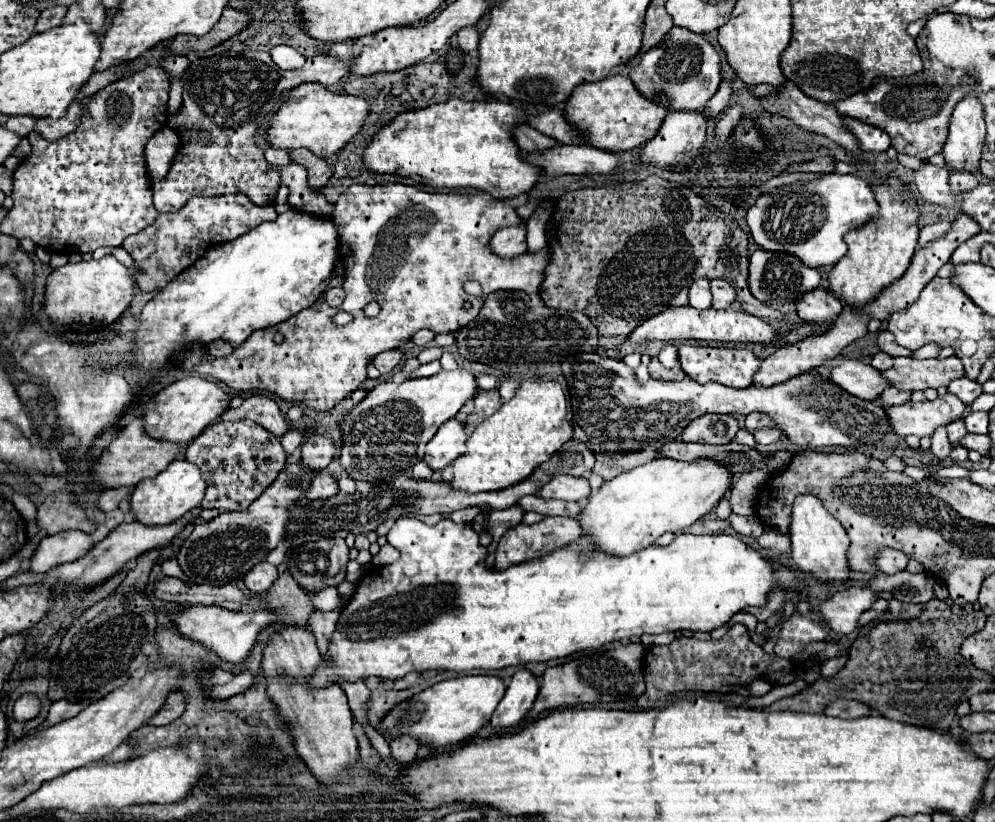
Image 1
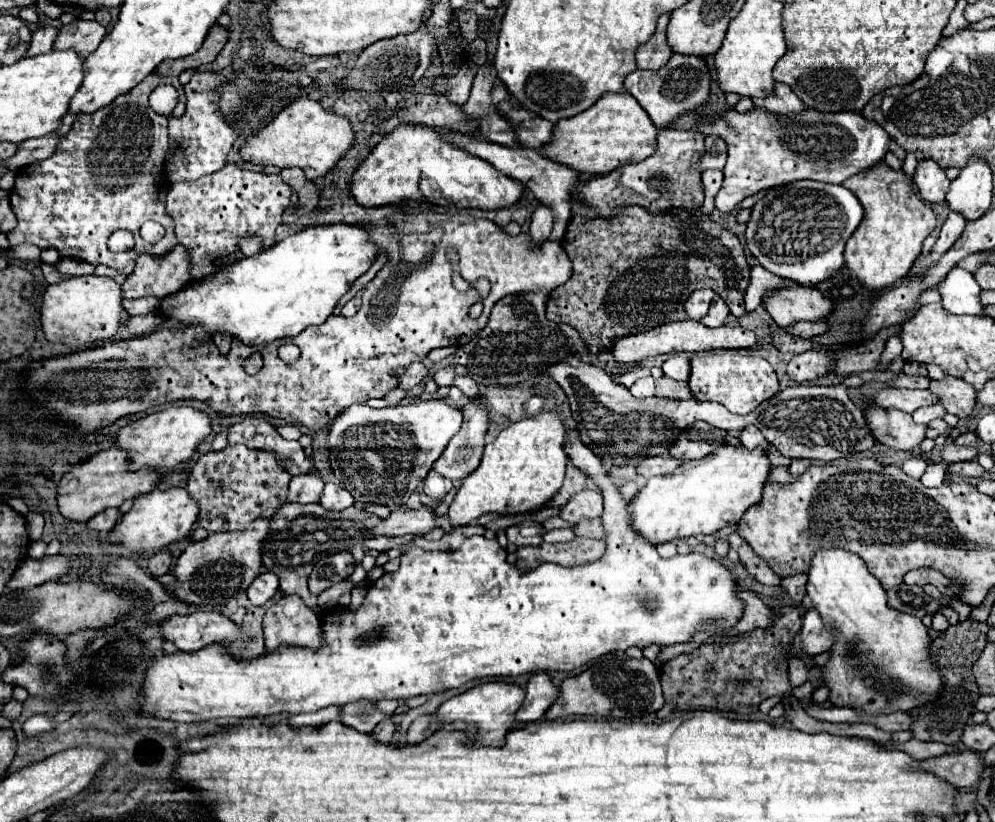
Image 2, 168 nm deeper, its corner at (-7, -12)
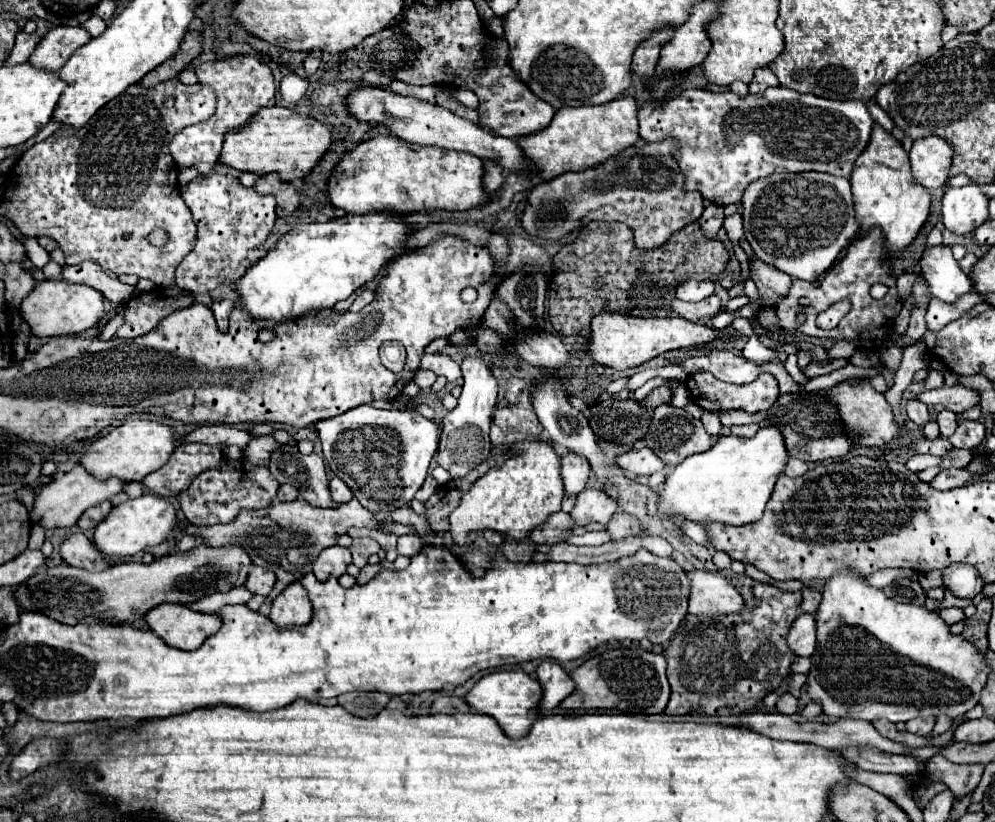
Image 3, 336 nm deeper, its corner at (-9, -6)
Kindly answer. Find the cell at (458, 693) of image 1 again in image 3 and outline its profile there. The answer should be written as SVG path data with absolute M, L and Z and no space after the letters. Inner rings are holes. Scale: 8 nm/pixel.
M499 670L483 676L465 696L465 700L477 714L493 716L509 738L523 738L525 732L533 728L533 722L541 716L539 710L541 694L543 694L541 684L523 670Z

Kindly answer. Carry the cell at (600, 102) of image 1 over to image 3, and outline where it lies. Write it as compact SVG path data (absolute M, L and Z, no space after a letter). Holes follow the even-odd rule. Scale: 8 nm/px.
M619 98L601 106L561 108L547 128L527 134L525 138L517 138L517 144L521 144L521 150L533 158L533 166L541 170L539 178L551 180L563 172L593 168L611 156L617 156L623 152L623 148L629 148L639 140L637 102L633 98Z

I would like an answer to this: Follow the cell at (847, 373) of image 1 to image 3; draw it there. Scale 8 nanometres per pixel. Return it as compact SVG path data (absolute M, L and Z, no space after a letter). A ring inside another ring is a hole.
M943 386L943 388L935 388L935 390L925 390L917 396L921 402L925 402L927 406L941 406L947 408L955 414L961 414L973 406L979 404L979 394L975 390L969 390L965 386Z

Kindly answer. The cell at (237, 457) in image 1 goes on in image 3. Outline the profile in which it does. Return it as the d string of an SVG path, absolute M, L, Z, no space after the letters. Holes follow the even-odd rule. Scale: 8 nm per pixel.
M245 458L225 460L221 468L199 474L193 484L179 494L179 504L187 520L195 526L213 526L231 522L239 510L267 508L279 490L279 482L265 466L251 466Z

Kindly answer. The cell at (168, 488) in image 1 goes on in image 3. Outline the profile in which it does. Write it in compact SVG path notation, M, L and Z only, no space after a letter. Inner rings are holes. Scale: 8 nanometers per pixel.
M147 494L139 496L135 500L121 502L109 512L109 518L105 522L99 522L95 526L93 534L93 544L97 550L101 550L109 558L125 558L125 556L135 556L137 552L143 552L145 548L161 544L171 530L177 526L177 512L175 506L171 506L169 500Z

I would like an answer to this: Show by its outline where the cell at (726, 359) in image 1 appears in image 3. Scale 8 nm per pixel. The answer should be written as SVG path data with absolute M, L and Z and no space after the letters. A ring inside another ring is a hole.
M697 372L697 374L691 374L687 378L687 384L689 388L689 394L691 394L691 400L701 406L703 410L709 410L709 412L721 412L721 410L743 410L747 414L757 414L761 410L769 410L773 406L773 402L779 398L779 386L777 386L777 380L763 372L759 374L759 378L755 382L751 382L749 386L737 386L737 384L727 384L727 382L721 382L717 378L713 378L713 374L707 374L707 372Z

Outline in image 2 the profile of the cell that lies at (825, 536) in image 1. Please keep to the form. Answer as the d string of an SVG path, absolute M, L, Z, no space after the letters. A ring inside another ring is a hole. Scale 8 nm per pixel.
M819 548L811 560L807 594L811 598L813 608L833 624L841 634L837 644L833 644L831 660L823 666L823 680L829 686L829 700L835 706L851 706L859 712L881 714L881 712L907 712L907 708L915 708L935 700L941 692L941 676L937 672L935 662L929 656L931 638L923 622L911 614L897 612L887 606L887 594L881 588L879 580L871 576L863 558L847 552L843 548Z

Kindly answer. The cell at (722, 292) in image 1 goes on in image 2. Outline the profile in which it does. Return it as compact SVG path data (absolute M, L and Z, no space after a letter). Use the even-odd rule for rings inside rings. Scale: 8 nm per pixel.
M715 296L711 300L711 308L709 308L709 314L705 318L701 318L703 324L715 328L715 326L723 326L727 322L727 316L729 316L729 308L725 304L725 300L721 296Z

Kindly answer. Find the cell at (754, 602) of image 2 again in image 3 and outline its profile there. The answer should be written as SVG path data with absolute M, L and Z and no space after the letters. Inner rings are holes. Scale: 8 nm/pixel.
M689 570L689 580L691 580L691 596L689 596L691 614L717 616L741 612L743 608L741 594L719 572L713 574L707 570Z

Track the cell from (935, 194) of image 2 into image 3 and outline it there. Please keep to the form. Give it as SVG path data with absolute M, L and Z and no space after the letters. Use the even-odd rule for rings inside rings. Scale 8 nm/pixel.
M941 136L919 138L913 142L909 160L913 178L921 186L929 190L943 188L953 160L953 144Z

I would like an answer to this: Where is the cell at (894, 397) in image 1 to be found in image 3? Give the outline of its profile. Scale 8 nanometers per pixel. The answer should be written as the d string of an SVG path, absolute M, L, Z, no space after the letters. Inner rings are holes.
M941 410L939 416L937 416L937 424L939 424L939 430L941 430L941 436L943 438L949 438L955 430L957 430L957 416L949 410Z

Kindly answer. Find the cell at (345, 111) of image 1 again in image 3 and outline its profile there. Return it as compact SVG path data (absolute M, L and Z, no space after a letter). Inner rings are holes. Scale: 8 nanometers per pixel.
M273 106L259 110L259 114L255 114L243 128L225 134L219 162L235 170L253 172L259 176L277 172L281 180L291 182L297 178L305 178L329 150L329 146L331 128L327 124L321 124L309 116L299 116L289 108Z

